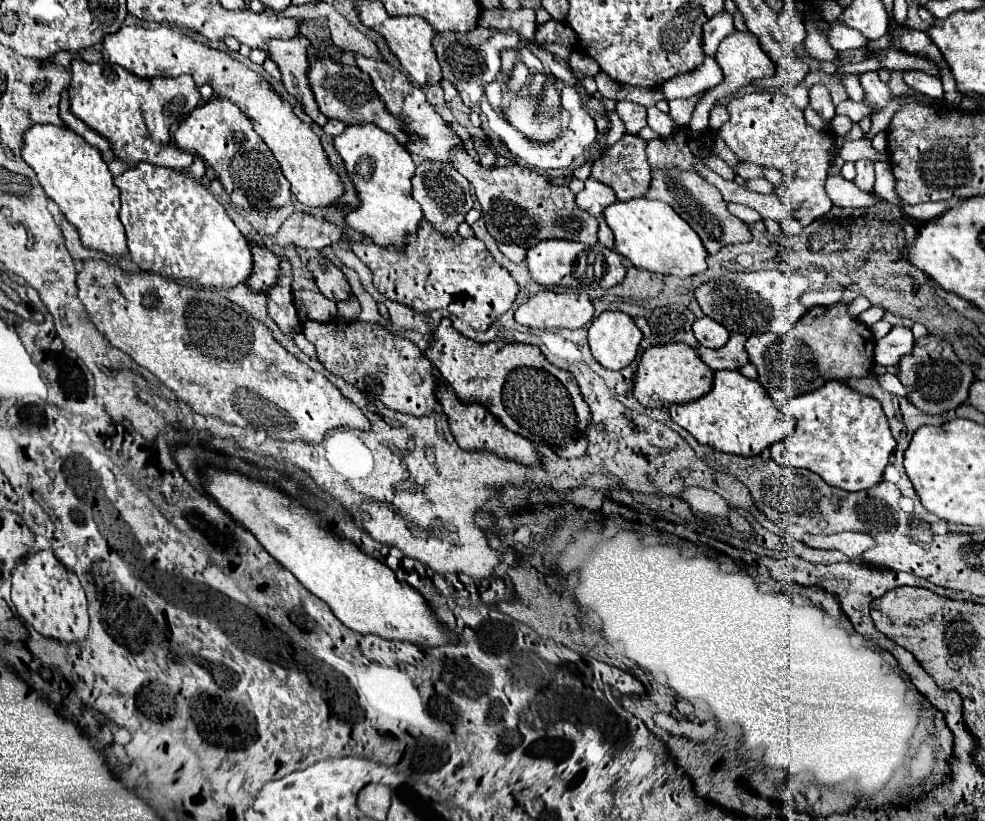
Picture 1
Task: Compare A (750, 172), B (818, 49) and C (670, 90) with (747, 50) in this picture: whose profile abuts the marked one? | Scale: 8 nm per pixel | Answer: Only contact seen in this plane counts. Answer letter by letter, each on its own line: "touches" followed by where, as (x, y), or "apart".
A: apart
B: apart
C: touches (722, 76)

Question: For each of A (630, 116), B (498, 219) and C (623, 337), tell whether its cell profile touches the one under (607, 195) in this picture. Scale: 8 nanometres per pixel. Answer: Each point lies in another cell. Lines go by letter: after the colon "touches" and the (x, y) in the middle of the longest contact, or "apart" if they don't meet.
A: apart
B: touches (584, 209)
C: apart

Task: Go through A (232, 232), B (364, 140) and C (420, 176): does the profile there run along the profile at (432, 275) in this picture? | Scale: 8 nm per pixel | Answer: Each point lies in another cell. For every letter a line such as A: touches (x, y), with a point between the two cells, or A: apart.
A: apart
B: touches (394, 248)
C: touches (437, 229)

